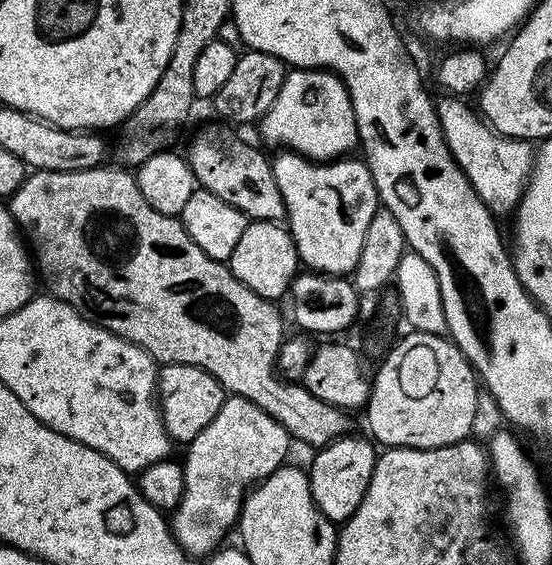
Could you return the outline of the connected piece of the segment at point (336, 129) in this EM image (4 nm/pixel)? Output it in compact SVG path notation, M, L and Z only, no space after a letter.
M294 69L287 74L284 85L280 89L280 93L276 97L276 101L272 101L272 109L268 109L268 113L264 113L260 120L260 126L262 126L262 139L267 143L265 146L278 147L274 149L286 148L294 152L295 155L303 155L306 159L313 159L315 161L333 161L335 159L341 159L347 154L346 151L350 147L350 139L352 143L352 112L350 109L350 94L346 88L345 83L338 78L332 71L325 69Z

